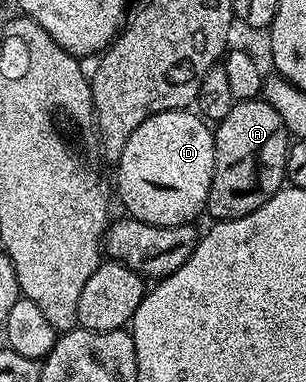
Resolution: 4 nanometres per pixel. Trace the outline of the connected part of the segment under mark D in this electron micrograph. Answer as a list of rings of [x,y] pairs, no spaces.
[[[193,111],[161,112],[155,116],[149,116],[147,120],[140,122],[140,126],[136,126],[136,130],[132,130],[128,142],[124,142],[124,150],[118,153],[116,157],[116,163],[118,163],[118,192],[116,188],[116,196],[117,199],[118,196],[122,199],[123,206],[130,211],[127,213],[133,219],[152,226],[180,226],[181,224],[188,224],[197,221],[197,216],[203,215],[206,207],[208,190],[212,186],[212,174],[214,173],[214,133],[211,125],[201,115],[195,114]]]

